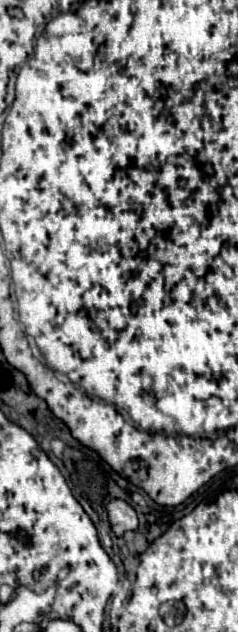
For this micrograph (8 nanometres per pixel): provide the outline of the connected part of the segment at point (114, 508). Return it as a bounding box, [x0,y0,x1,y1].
[107,499,139,537]

